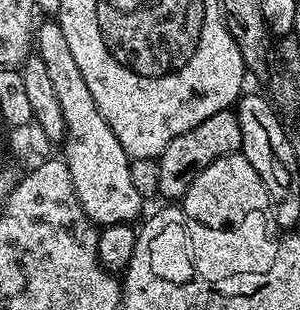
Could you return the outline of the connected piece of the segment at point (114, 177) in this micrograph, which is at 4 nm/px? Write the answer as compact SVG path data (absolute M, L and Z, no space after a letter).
M56 20L39 21L32 42L40 60L44 60L44 69L52 79L54 91L60 100L60 109L64 112L64 161L68 164L68 172L72 172L72 184L84 212L99 228L133 223L134 217L144 206L144 200L132 184L131 158L124 152L120 140L116 140L116 132L108 128L108 120L100 116L100 108L96 108L96 100L92 100L92 92L80 67L76 65L72 51L68 49L64 28L60 28Z

